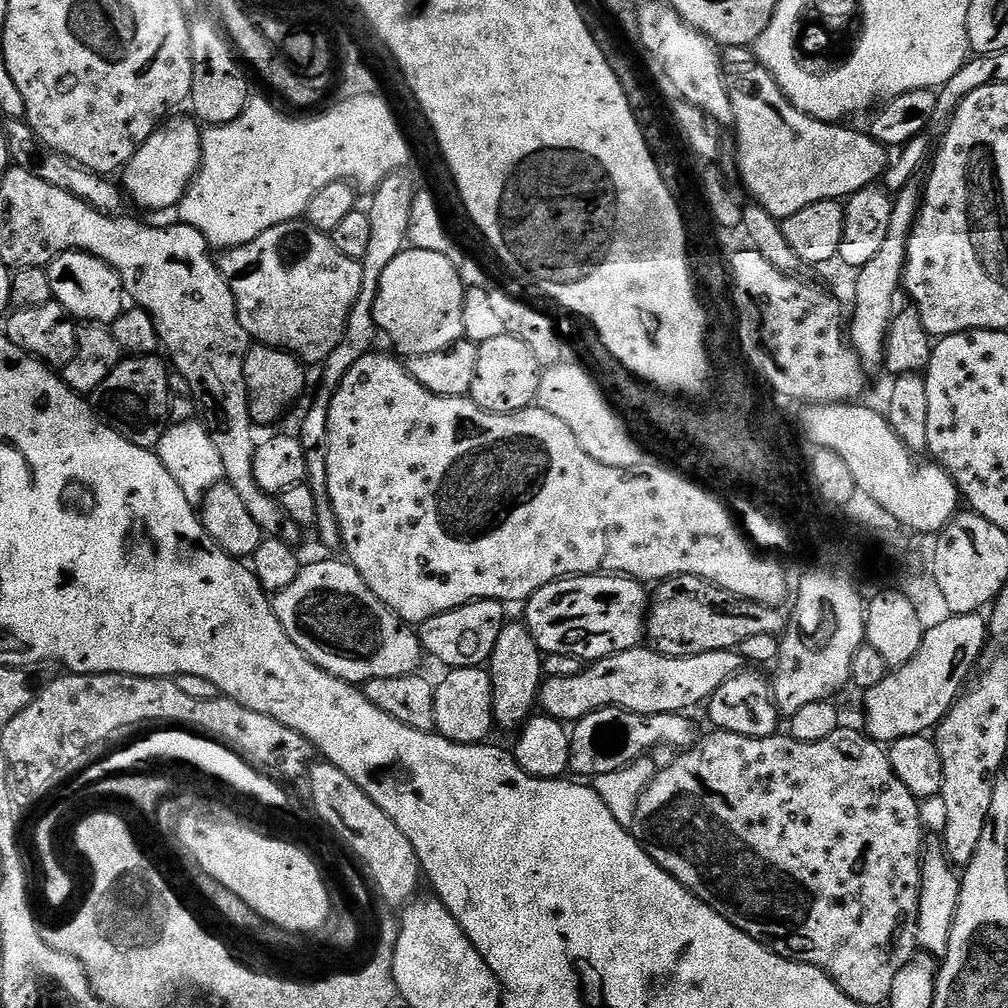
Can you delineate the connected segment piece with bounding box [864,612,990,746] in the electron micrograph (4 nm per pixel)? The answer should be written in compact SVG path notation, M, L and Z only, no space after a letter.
M980 612L965 616L948 614L945 617L945 620L938 621L933 628L931 625L925 631L922 646L910 662L889 671L885 680L878 681L865 694L864 716L868 719L866 732L873 741L890 746L895 740L907 736L931 733L956 703L962 692L960 687L969 683L973 675L972 667L984 643L990 640L988 620Z

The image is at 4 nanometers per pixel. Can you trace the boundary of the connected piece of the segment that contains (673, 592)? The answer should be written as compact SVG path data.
M672 576L669 580L657 583L655 588L646 613L646 640L652 651L660 652L664 656L686 658L736 650L742 642L746 642L746 638L755 638L758 634L780 636L786 628L786 616L785 613L784 616L780 613L779 607L771 608L765 604L743 600L697 576Z

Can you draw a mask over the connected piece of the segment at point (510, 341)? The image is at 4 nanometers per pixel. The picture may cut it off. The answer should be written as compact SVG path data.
M507 334L490 338L490 342L482 342L478 346L478 367L474 370L470 398L487 412L521 412L524 408L533 407L541 371L540 359L534 350L530 350L530 346L526 346L526 342L522 342L522 338Z

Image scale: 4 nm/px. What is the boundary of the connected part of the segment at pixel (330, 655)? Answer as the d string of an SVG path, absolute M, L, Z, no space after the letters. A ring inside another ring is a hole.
M320 560L303 565L298 578L286 590L275 593L272 608L294 646L339 680L363 686L378 678L411 676L419 669L419 635L411 627L402 626L350 562Z

